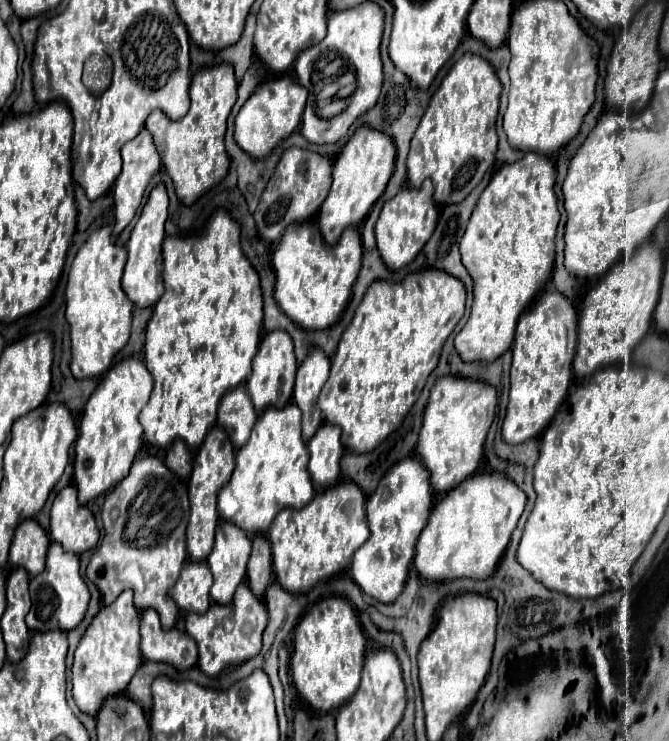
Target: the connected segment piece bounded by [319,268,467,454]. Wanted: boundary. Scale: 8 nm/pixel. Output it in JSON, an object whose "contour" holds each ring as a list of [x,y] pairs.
{"contour":[[[419,270],[401,282],[375,280],[331,358],[331,374],[319,394],[325,422],[341,428],[343,446],[371,452],[405,418],[437,366],[441,346],[465,314],[465,284],[445,270]]]}

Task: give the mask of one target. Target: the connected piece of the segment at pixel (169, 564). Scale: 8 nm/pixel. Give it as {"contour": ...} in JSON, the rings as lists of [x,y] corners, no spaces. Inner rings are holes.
{"contour":[[[139,454],[129,474],[105,498],[103,520],[109,536],[91,556],[87,566],[87,578],[99,588],[103,604],[111,604],[125,588],[131,588],[139,610],[155,608],[163,628],[175,626],[179,610],[175,610],[175,602],[171,602],[167,590],[175,586],[179,570],[187,560],[187,514],[189,498],[185,482],[171,474],[159,456]],[[113,512],[117,512],[117,522],[111,522]]]}

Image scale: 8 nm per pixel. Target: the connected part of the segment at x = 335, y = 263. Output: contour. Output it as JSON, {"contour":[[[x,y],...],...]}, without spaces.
{"contour":[[[305,222],[303,226],[295,226],[295,230],[287,230],[283,234],[283,242],[275,246],[273,252],[273,268],[275,268],[275,302],[281,310],[301,328],[321,330],[329,328],[337,322],[339,314],[347,306],[351,296],[351,286],[361,268],[361,238],[357,228],[349,226],[337,246],[325,246],[315,222]]]}

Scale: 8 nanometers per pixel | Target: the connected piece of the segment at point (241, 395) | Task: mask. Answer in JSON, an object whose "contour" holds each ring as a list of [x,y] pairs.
{"contour":[[[237,386],[235,390],[227,392],[221,398],[217,424],[227,430],[235,448],[241,448],[247,442],[255,420],[257,420],[257,410],[251,398],[247,398],[245,386]]]}

